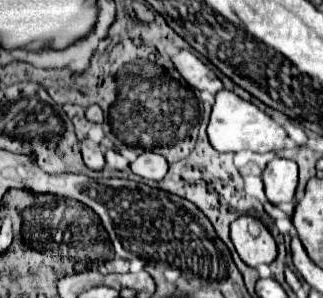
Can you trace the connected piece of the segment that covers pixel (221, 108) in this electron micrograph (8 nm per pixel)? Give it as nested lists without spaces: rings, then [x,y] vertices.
[[[222,89],[216,93],[216,105],[212,107],[212,117],[208,123],[208,139],[216,151],[254,151],[254,153],[268,153],[278,151],[284,145],[286,131],[274,123],[266,113],[262,113],[256,105],[240,99],[236,93]]]

